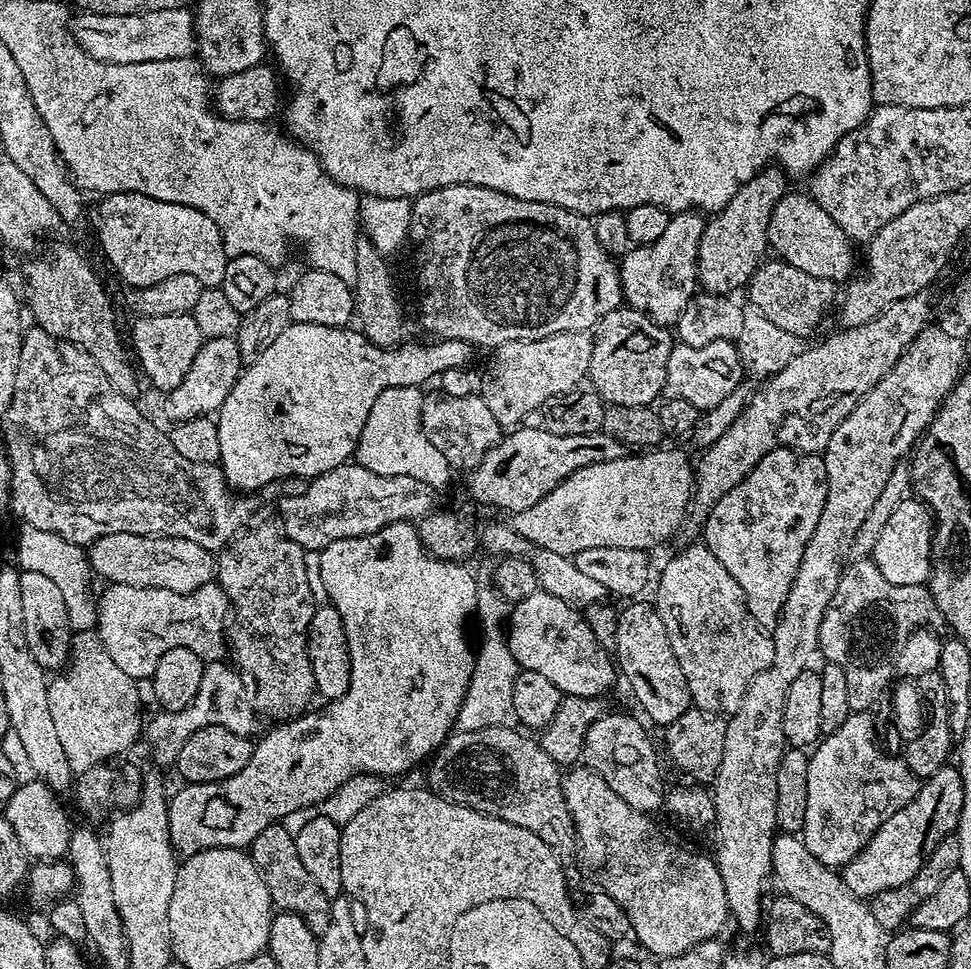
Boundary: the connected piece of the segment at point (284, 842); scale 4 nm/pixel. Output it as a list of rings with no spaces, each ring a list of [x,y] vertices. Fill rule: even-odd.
[[[283,823],[271,824],[254,838],[250,846],[250,855],[254,866],[262,874],[262,882],[266,882],[266,890],[270,894],[273,905],[279,911],[298,914],[306,922],[306,926],[317,934],[324,932],[330,922],[332,900],[314,882],[306,866],[302,866],[302,858],[298,858],[298,846],[295,835],[288,833]]]

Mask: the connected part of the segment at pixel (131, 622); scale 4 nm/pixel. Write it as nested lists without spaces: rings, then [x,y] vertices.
[[[216,582],[203,584],[194,592],[111,583],[98,596],[96,612],[95,631],[102,646],[110,654],[114,666],[134,681],[149,679],[154,670],[158,670],[158,660],[166,650],[185,648],[194,650],[205,662],[220,662],[230,648],[226,635],[230,624],[228,595]]]

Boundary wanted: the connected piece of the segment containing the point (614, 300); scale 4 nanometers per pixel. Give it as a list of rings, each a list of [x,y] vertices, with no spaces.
[[[442,186],[438,190],[424,192],[415,197],[412,203],[408,240],[412,252],[416,255],[416,288],[420,291],[420,324],[433,337],[442,340],[461,340],[477,349],[491,350],[499,344],[515,340],[533,340],[546,338],[550,334],[563,332],[588,332],[595,329],[598,321],[610,310],[621,307],[620,269],[617,261],[608,255],[604,248],[598,246],[598,238],[594,234],[592,220],[546,202],[530,202],[522,198],[514,198],[510,194],[502,194],[498,190],[490,190],[486,186]]]

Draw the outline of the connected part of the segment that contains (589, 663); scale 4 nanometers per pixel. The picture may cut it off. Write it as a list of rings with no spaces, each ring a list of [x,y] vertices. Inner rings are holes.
[[[537,591],[534,594],[530,594],[530,598],[522,598],[521,600],[515,601],[514,607],[510,612],[510,619],[506,624],[506,631],[508,634],[508,645],[510,646],[510,654],[514,654],[517,665],[523,670],[534,670],[534,674],[543,674],[549,682],[554,682],[554,686],[558,686],[558,690],[564,696],[598,696],[603,697],[604,691],[611,686],[615,680],[618,680],[618,669],[608,656],[605,649],[597,642],[594,638],[593,632],[590,630],[590,626],[585,622],[583,615],[577,609],[571,608],[566,602],[562,602],[562,598],[554,598],[554,594],[546,594],[542,591]]]

